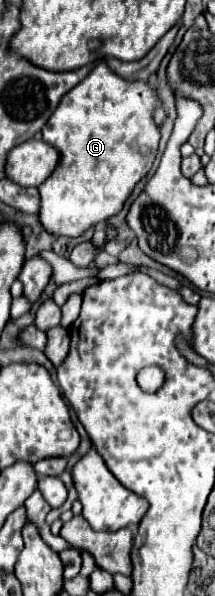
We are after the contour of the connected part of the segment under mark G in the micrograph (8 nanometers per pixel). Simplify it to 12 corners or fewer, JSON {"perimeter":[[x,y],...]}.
{"perimeter":[[105,59],[43,127],[49,233],[121,211],[155,161],[161,99]]}

